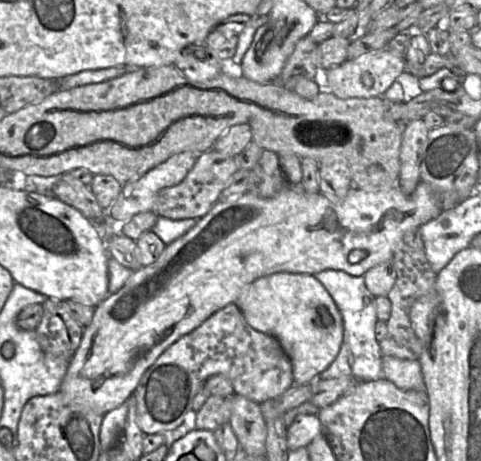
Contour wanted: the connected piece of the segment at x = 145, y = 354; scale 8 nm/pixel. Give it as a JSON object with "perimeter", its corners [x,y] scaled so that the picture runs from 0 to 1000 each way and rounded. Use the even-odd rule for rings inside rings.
{"perimeter":[[[877,393],[869,397],[861,416],[852,423],[842,423],[827,401],[821,401],[807,412],[784,416],[761,414],[732,403],[707,440],[690,440],[665,416],[636,419],[630,412],[617,412],[605,403],[590,410],[576,425],[559,432],[538,430],[516,416],[499,425],[476,425],[472,430],[455,432],[385,508],[347,529],[326,566],[306,577],[291,577],[285,586],[277,586],[274,594],[249,629],[225,638],[222,644],[198,666],[191,696],[175,711],[168,742],[143,781],[141,800],[123,846],[131,872],[135,876],[175,879],[208,900],[233,892],[277,857],[297,811],[349,753],[378,729],[393,725],[414,709],[453,672],[480,657],[489,657],[507,623],[532,605],[576,590],[653,597],[684,584],[715,588],[732,599],[757,599],[767,584],[794,568],[817,562],[830,527],[848,501],[871,495],[875,488],[909,471],[917,460],[919,453],[904,416],[892,399]]]}

